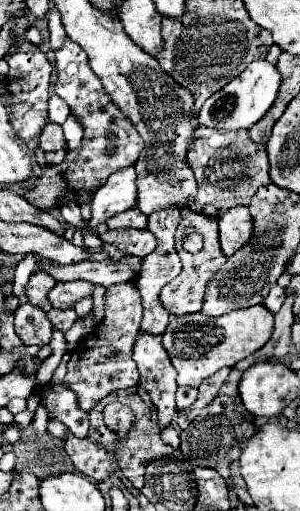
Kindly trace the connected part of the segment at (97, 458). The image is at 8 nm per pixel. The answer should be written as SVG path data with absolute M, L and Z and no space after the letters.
M69 434L65 440L65 452L69 454L75 468L95 482L101 482L119 472L119 466L111 460L109 452L103 452L103 448L97 444L79 440L73 434Z

